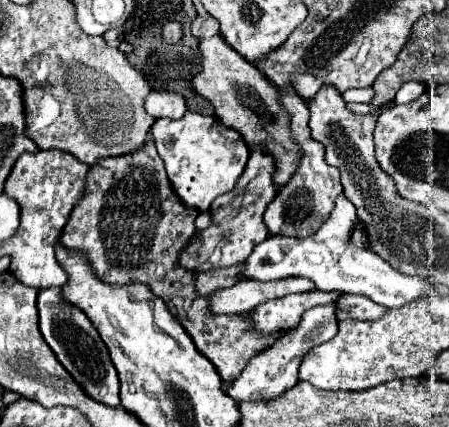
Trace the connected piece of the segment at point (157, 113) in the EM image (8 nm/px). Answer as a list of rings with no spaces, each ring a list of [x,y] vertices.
[[[149,92],[149,96],[145,98],[145,110],[153,116],[153,118],[183,118],[187,112],[185,100],[179,94],[173,92]]]

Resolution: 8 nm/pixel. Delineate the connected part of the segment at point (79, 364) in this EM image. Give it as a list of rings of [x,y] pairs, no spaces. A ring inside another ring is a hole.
[[[47,288],[47,290],[39,290],[37,296],[39,328],[45,342],[55,352],[57,360],[65,366],[65,370],[81,384],[81,388],[93,400],[103,402],[107,406],[119,406],[119,378],[103,340],[99,338],[91,320],[79,308],[63,302],[59,294],[61,294],[59,288]]]

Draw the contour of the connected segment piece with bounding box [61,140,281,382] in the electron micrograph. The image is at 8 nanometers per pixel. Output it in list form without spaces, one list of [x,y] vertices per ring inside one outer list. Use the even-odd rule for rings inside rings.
[[[147,140],[139,150],[131,152],[131,154],[123,154],[119,158],[101,158],[95,166],[89,166],[83,198],[79,198],[79,202],[75,204],[69,224],[63,230],[61,242],[63,242],[63,246],[73,248],[73,250],[85,250],[91,258],[91,264],[93,264],[97,276],[105,282],[111,282],[111,284],[145,282],[167,304],[169,312],[179,320],[179,324],[185,328],[185,332],[193,338],[197,350],[213,362],[213,366],[217,368],[221,378],[225,382],[233,382],[241,374],[243,366],[247,366],[249,358],[253,358],[253,354],[271,346],[275,342],[275,338],[281,336],[281,332],[273,334],[273,336],[257,336],[251,332],[251,326],[247,324],[245,316],[243,318],[241,318],[241,314],[215,316],[209,312],[207,296],[211,292],[215,292],[217,288],[227,288],[227,286],[233,286],[237,280],[241,280],[239,278],[241,264],[227,268],[225,280],[209,280],[209,282],[195,282],[197,274],[191,270],[185,270],[177,264],[179,252],[183,250],[187,240],[197,232],[193,226],[193,220],[197,214],[199,212],[195,212],[193,208],[185,208],[183,202],[179,202],[179,198],[173,192],[171,182],[165,174],[163,160],[159,158],[159,154],[155,150],[155,142]]]

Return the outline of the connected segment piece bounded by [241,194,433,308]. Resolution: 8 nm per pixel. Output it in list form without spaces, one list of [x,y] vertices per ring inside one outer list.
[[[339,194],[335,210],[329,214],[327,222],[317,230],[317,234],[307,238],[289,238],[289,236],[269,236],[265,242],[257,244],[251,256],[245,260],[241,274],[245,280],[279,280],[289,276],[301,276],[315,284],[323,292],[341,292],[341,294],[363,294],[377,304],[387,308],[399,308],[407,302],[415,302],[431,294],[433,286],[427,278],[407,276],[391,268],[383,258],[367,248],[355,248],[351,244],[351,230],[355,226],[357,212],[353,202]]]

